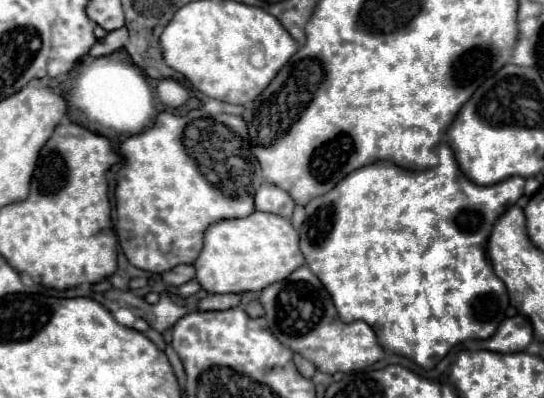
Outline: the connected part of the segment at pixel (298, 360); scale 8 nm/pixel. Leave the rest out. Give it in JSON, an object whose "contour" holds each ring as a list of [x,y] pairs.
{"contour":[[[295,354],[295,356],[293,356],[293,362],[295,362],[295,366],[297,366],[297,370],[299,370],[299,374],[301,374],[301,376],[311,378],[311,376],[315,374],[315,366],[313,366],[307,358],[303,358],[303,356]]]}

